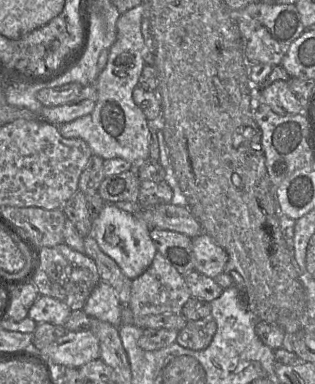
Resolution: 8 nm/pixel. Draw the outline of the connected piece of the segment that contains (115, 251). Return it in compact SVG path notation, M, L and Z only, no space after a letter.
M105 203L98 217L92 221L92 236L101 250L111 257L130 279L141 275L152 263L157 248L150 237L151 227L137 215L124 211L113 203Z

